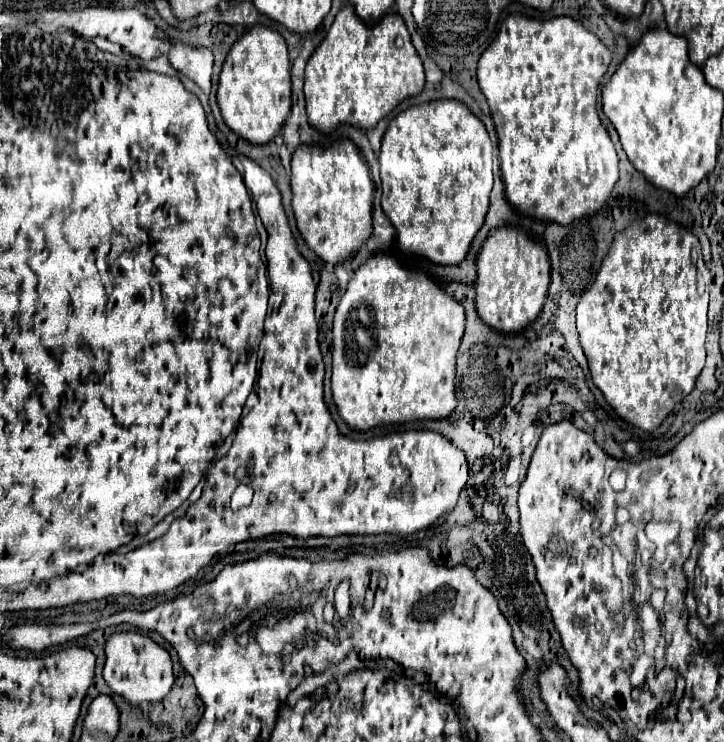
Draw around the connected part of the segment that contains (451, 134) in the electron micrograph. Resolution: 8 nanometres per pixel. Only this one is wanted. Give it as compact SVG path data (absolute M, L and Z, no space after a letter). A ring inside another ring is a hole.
M436 99L414 105L390 121L382 137L378 163L382 177L382 209L396 229L400 247L408 253L424 255L438 265L460 263L484 223L488 195L492 191L492 141L482 121L456 99Z

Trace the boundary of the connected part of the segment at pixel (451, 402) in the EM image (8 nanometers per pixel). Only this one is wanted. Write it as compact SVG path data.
M378 253L362 263L340 299L334 317L332 395L342 419L360 431L414 419L448 417L456 407L454 371L464 333L464 307L424 271L408 269L394 257Z

